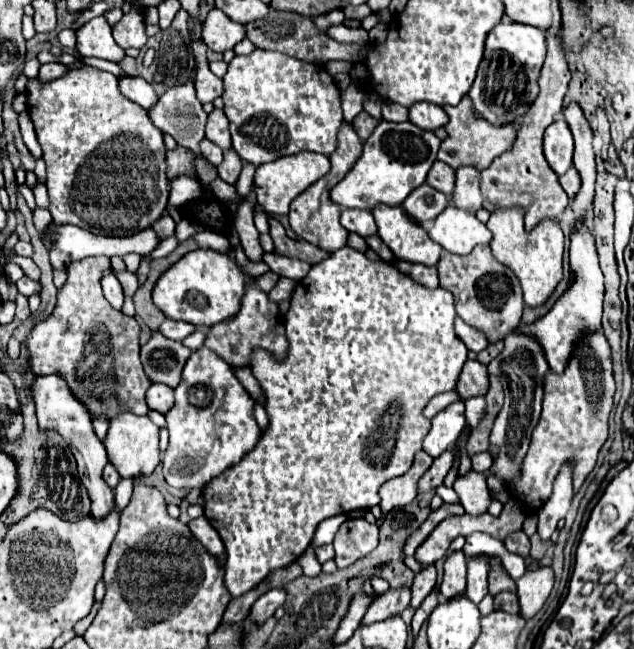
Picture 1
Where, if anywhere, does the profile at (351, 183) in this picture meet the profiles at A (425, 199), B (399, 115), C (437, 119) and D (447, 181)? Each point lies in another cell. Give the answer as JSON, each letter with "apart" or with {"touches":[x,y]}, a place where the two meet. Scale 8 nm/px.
{"A":{"touches":[412,191]},"B":{"touches":[394,121]},"C":{"touches":[419,127]},"D":{"touches":[428,171]}}

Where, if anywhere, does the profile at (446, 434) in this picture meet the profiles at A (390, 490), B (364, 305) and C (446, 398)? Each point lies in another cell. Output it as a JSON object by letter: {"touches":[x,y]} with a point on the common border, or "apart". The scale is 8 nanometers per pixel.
{"A":{"touches":[427,453]},"B":{"touches":[426,434]},"C":{"touches":[446,407]}}

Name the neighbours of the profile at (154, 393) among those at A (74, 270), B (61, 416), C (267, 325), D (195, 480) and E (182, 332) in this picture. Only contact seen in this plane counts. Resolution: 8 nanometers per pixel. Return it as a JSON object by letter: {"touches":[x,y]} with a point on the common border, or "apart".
{"A":{"touches":[145,397]},"B":"apart","C":"apart","D":{"touches":[174,402]},"E":"apart"}

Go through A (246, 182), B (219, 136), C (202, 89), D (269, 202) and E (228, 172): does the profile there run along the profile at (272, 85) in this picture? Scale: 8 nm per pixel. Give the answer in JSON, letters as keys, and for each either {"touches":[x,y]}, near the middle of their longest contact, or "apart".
{"A":{"touches":[250,163]},"B":{"touches":[228,127]},"C":{"touches":[223,87]},"D":{"touches":[292,154]},"E":{"touches":[238,154]}}

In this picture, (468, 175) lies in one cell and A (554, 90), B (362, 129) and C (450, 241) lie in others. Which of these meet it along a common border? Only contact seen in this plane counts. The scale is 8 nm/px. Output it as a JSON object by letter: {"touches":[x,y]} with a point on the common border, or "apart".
{"A":{"touches":[479,185]},"B":"apart","C":{"touches":[461,207]}}

